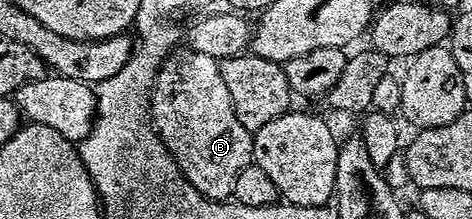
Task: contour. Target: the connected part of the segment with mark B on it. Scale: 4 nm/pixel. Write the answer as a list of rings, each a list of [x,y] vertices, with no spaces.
[[[187,45],[177,46],[169,53],[152,86],[150,122],[185,181],[207,199],[232,199],[238,173],[253,163],[253,132],[246,130],[242,121],[238,121],[238,113],[234,113],[217,59],[195,52]]]

